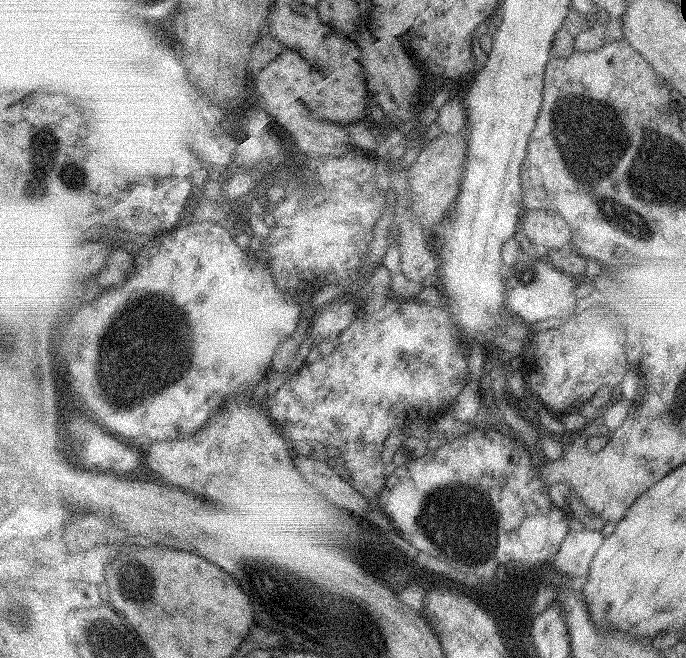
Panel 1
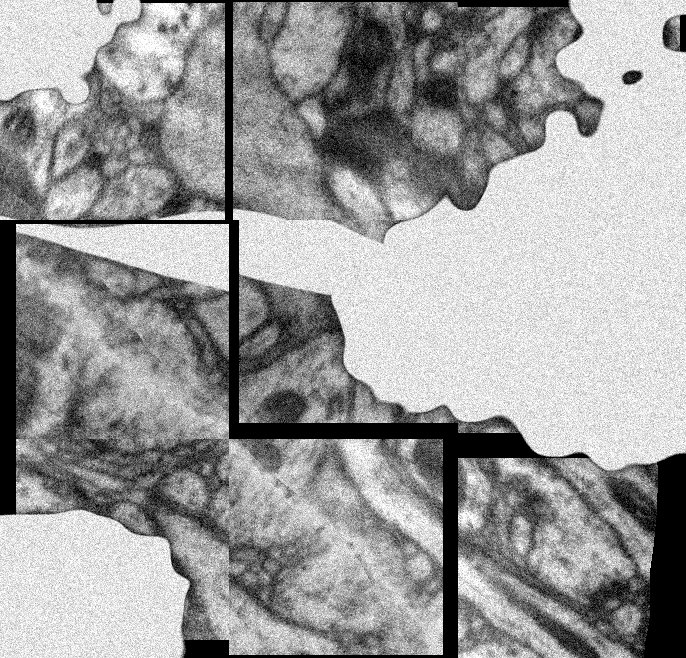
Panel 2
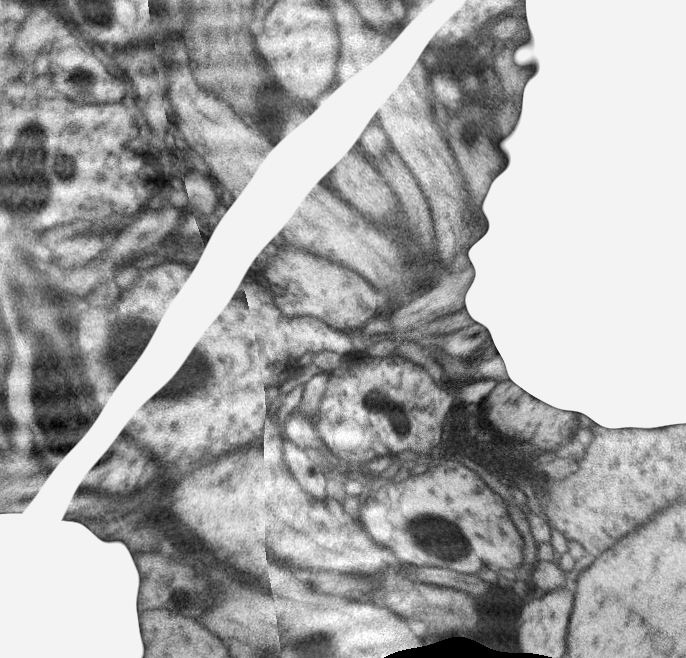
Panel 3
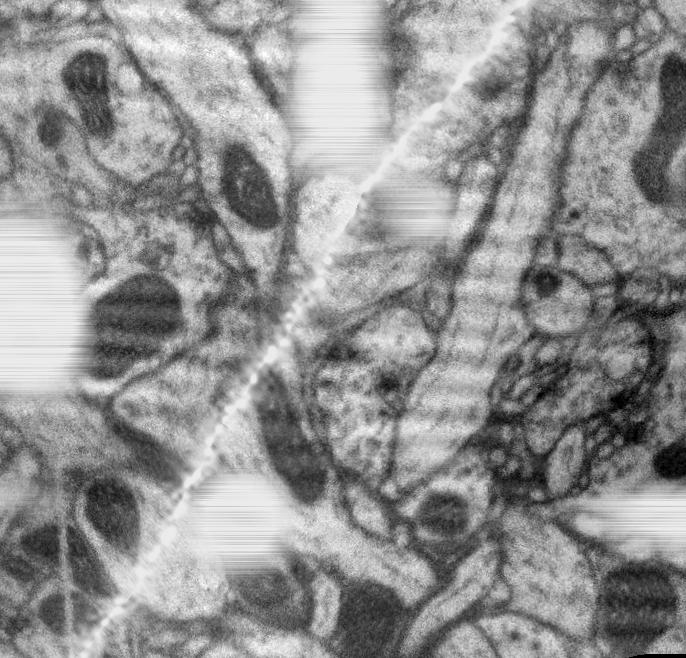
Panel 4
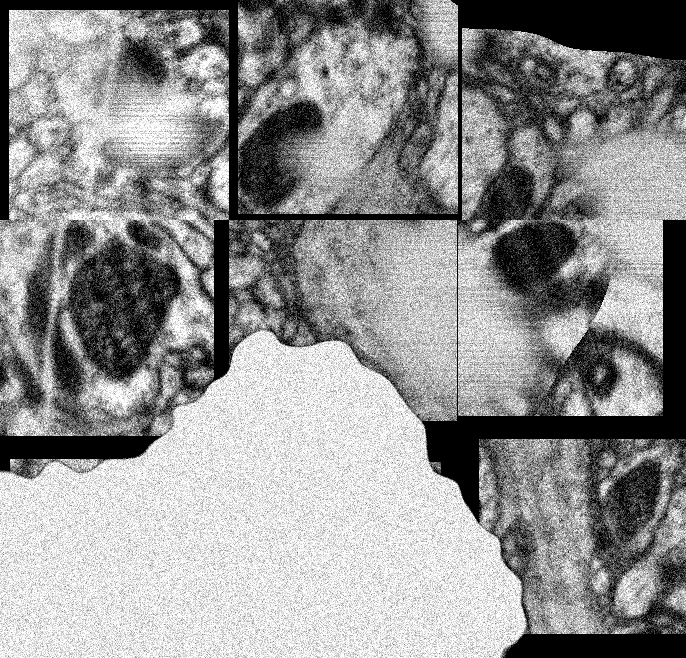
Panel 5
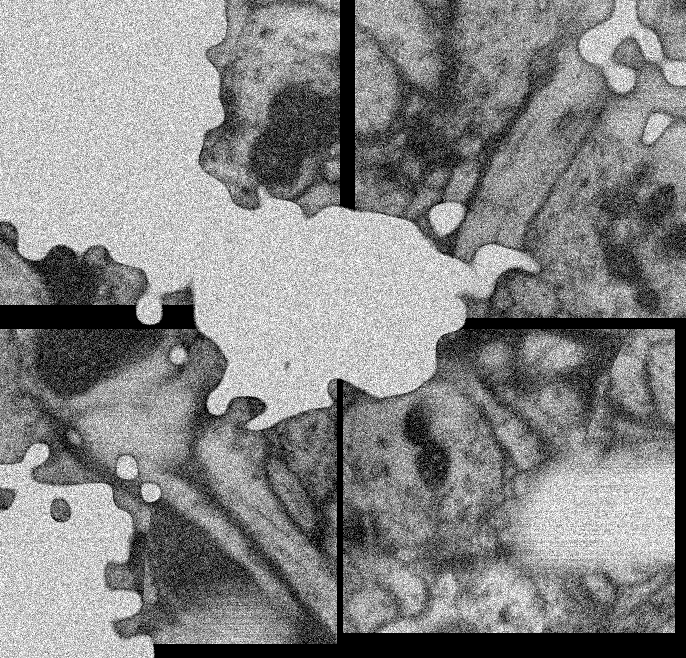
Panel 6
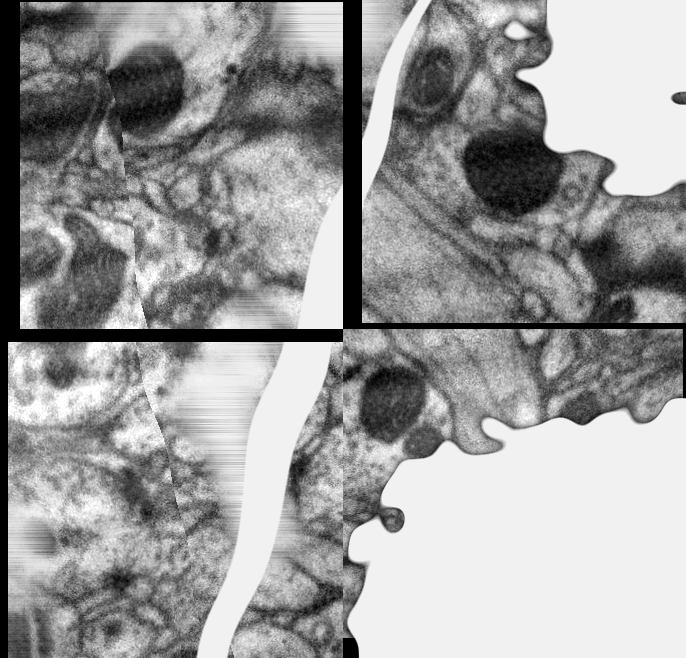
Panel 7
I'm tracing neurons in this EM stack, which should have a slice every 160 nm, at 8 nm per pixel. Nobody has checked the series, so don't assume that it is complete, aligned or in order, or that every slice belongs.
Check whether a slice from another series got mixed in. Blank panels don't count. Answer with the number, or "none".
none

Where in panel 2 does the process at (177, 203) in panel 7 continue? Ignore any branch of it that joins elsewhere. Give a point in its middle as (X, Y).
(75, 198)

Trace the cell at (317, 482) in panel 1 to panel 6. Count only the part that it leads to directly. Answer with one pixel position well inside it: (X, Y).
(289, 486)

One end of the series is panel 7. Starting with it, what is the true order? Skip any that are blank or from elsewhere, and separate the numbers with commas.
7, 5, 2, 3, 1, 6, 4

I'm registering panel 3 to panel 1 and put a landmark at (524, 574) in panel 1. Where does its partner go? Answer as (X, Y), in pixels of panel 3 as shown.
(502, 584)

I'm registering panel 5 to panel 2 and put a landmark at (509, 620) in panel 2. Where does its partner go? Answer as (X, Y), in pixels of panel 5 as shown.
(672, 603)

